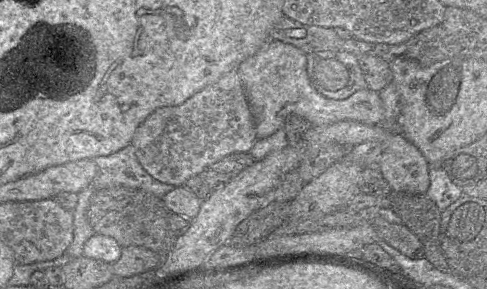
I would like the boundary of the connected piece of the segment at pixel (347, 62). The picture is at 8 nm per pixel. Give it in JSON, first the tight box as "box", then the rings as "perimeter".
{"box":[307,51,369,100],"perimeter":[[[346,51],[307,54],[307,74],[317,92],[329,99],[343,100],[369,88],[359,57]]]}

